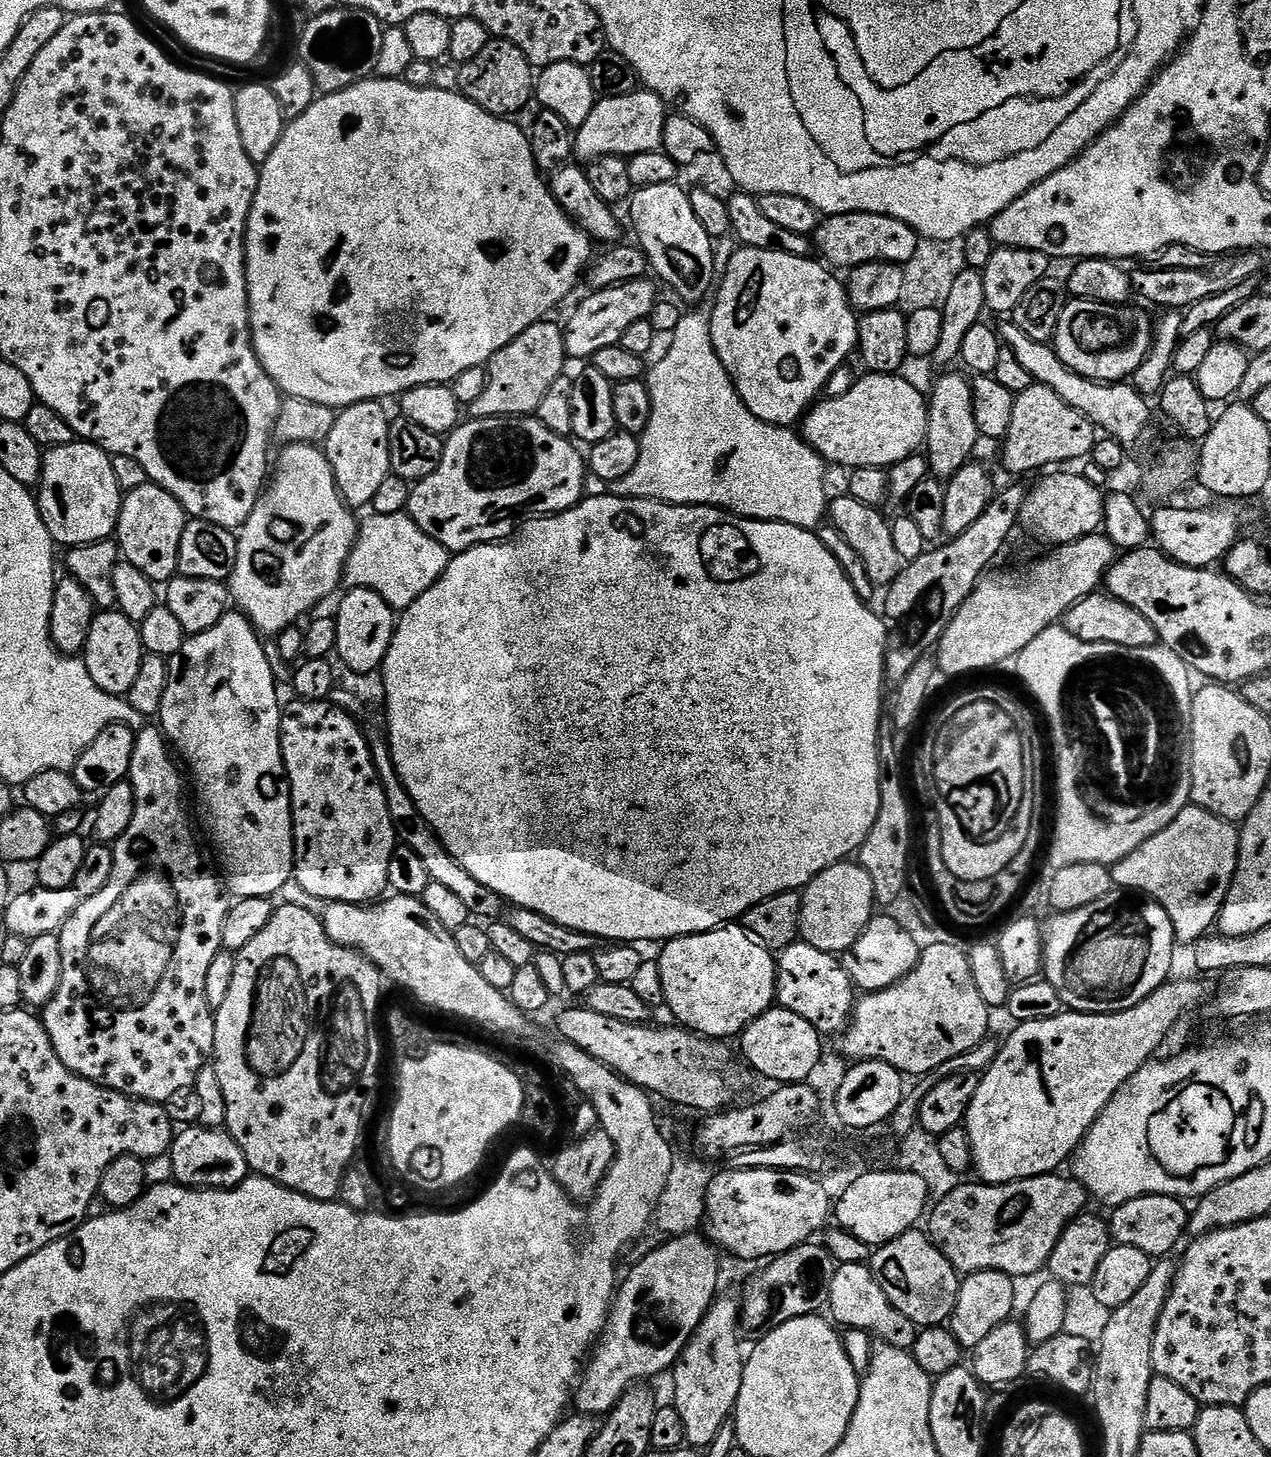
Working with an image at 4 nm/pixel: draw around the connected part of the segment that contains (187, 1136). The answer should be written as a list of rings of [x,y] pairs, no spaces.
[[[194,1126],[181,1132],[179,1129],[173,1135],[170,1155],[175,1183],[183,1184],[185,1188],[237,1188],[250,1175],[242,1146],[238,1146],[238,1142],[234,1142],[232,1135],[223,1127]]]

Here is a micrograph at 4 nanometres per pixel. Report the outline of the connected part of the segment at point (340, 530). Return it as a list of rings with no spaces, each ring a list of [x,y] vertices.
[[[289,444],[279,450],[281,451],[280,457],[277,460],[275,457],[274,471],[271,473],[264,491],[260,494],[259,502],[254,506],[254,510],[244,527],[239,529],[236,542],[236,565],[230,577],[230,596],[235,607],[248,617],[257,632],[265,637],[270,636],[270,638],[278,637],[280,632],[294,624],[296,618],[311,613],[336,587],[341,587],[344,578],[344,567],[350,558],[352,548],[356,544],[356,533],[358,531],[357,513],[349,508],[348,503],[342,498],[342,494],[336,485],[334,470],[330,470],[330,462],[324,456],[323,451],[315,444]]]

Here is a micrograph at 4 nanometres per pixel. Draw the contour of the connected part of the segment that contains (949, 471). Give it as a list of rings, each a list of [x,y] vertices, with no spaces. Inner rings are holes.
[[[946,372],[943,374],[946,374],[944,376],[939,375],[935,379],[934,388],[930,395],[928,396],[928,424],[927,424],[927,438],[925,440],[925,451],[926,451],[926,459],[929,464],[929,469],[931,470],[931,473],[940,480],[948,480],[951,479],[953,474],[959,470],[962,465],[969,463],[969,460],[973,457],[973,454],[975,453],[975,448],[977,446],[977,441],[979,440],[981,434],[980,431],[977,428],[977,422],[974,418],[974,408],[973,408],[973,390],[971,381],[966,377],[966,379],[960,375],[960,374],[948,374],[952,372]]]

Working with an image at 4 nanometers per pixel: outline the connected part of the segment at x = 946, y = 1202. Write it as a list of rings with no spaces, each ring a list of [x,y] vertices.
[[[1064,1174],[1031,1176],[1009,1184],[960,1182],[950,1194],[937,1199],[931,1205],[930,1215],[926,1220],[926,1231],[932,1241],[940,1247],[942,1254],[946,1254],[946,1258],[961,1274],[1005,1272],[1010,1277],[1021,1278],[1020,1276],[1032,1276],[1035,1272],[1043,1273],[1047,1269],[1050,1254],[1054,1254],[1054,1248],[1058,1246],[1058,1240],[1066,1226],[1089,1207],[1088,1189],[1077,1179],[1060,1175]]]

